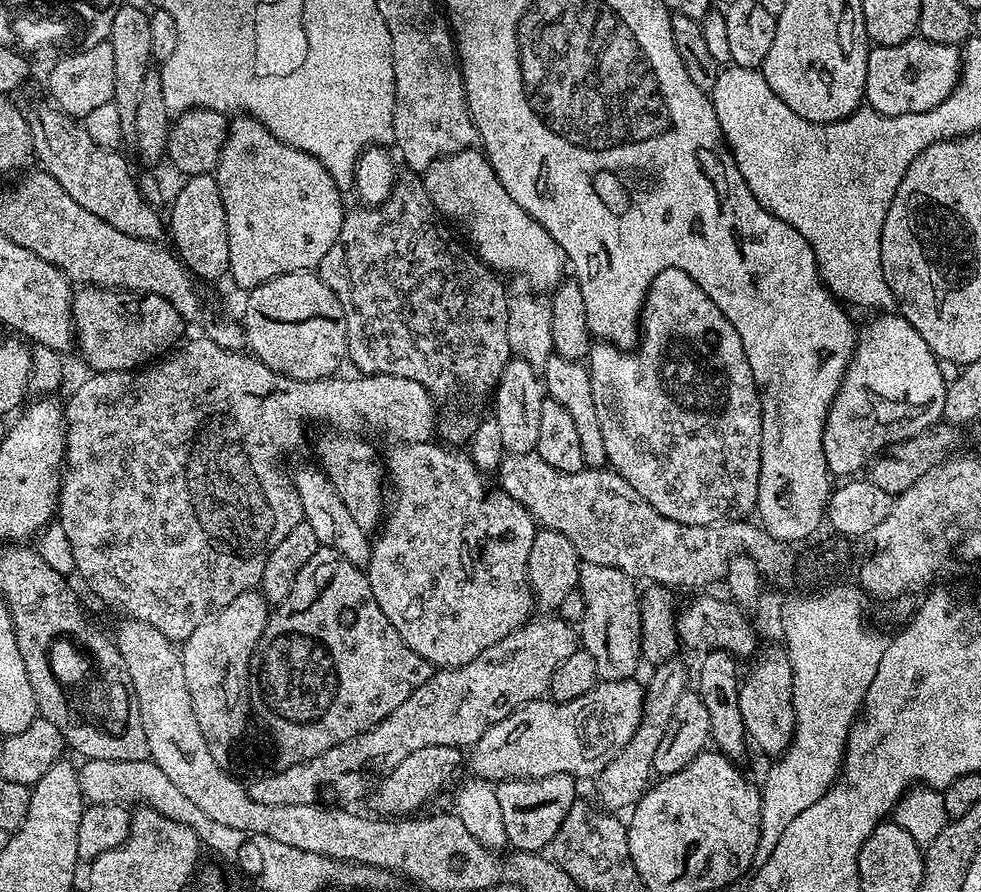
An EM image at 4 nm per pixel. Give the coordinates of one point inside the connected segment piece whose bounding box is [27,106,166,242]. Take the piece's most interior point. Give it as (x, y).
(97, 178)

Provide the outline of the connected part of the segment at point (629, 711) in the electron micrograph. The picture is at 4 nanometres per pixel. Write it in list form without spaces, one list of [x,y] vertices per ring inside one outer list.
[[[636,678],[605,680],[573,700],[557,702],[551,698],[541,698],[514,710],[514,714],[490,726],[490,730],[486,730],[486,734],[482,734],[482,738],[478,738],[478,742],[471,745],[471,775],[489,782],[537,780],[559,772],[565,772],[573,778],[599,776],[601,770],[620,753],[622,746],[630,742],[634,730],[640,725],[640,719],[644,716],[644,688],[641,681],[640,684],[638,681]]]

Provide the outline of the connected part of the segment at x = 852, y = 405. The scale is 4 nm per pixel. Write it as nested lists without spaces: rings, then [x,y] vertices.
[[[873,316],[865,328],[859,329],[852,360],[824,419],[822,450],[833,477],[848,478],[859,473],[856,471],[881,450],[926,431],[944,415],[948,388],[945,369],[926,346],[922,334],[905,316]]]

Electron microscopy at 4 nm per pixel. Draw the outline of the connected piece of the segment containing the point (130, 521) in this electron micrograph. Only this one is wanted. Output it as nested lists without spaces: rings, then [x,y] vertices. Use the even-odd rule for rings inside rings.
[[[201,338],[201,340],[192,340],[188,345],[185,343],[179,350],[173,351],[167,358],[161,359],[159,362],[149,363],[147,366],[141,366],[131,372],[98,372],[89,375],[89,380],[84,380],[72,392],[72,397],[69,398],[68,404],[63,405],[64,423],[66,431],[64,434],[64,467],[62,469],[62,479],[60,481],[60,498],[58,501],[58,523],[61,530],[66,534],[66,542],[70,542],[70,550],[74,550],[74,562],[76,563],[76,572],[78,576],[88,583],[88,588],[100,600],[105,600],[112,608],[117,608],[120,612],[125,612],[123,615],[129,620],[136,620],[139,624],[150,626],[159,636],[164,636],[171,642],[182,642],[186,638],[190,638],[190,634],[194,634],[194,630],[198,630],[198,626],[202,626],[202,622],[206,622],[206,618],[212,615],[213,612],[222,610],[226,606],[230,606],[230,602],[234,602],[234,598],[238,598],[238,594],[243,592],[253,591],[259,585],[262,578],[262,566],[266,566],[266,558],[270,554],[270,550],[274,550],[274,546],[278,546],[278,542],[282,542],[282,538],[286,538],[286,534],[290,534],[290,530],[294,530],[294,526],[302,523],[304,511],[302,510],[302,502],[298,498],[293,481],[284,477],[284,472],[280,469],[280,455],[283,452],[288,452],[291,448],[296,448],[304,440],[304,420],[329,420],[333,429],[339,430],[344,434],[352,434],[365,424],[372,432],[385,432],[388,436],[393,436],[393,441],[400,444],[427,444],[437,435],[436,422],[438,419],[438,409],[435,402],[432,400],[430,393],[422,386],[418,386],[418,382],[410,382],[410,378],[398,378],[390,374],[351,374],[352,376],[340,376],[341,374],[333,374],[331,376],[323,376],[321,380],[292,380],[288,376],[282,375],[280,372],[275,372],[270,366],[266,366],[261,360],[256,359],[251,354],[245,354],[243,351],[230,352],[225,348],[218,346],[213,340]]]

